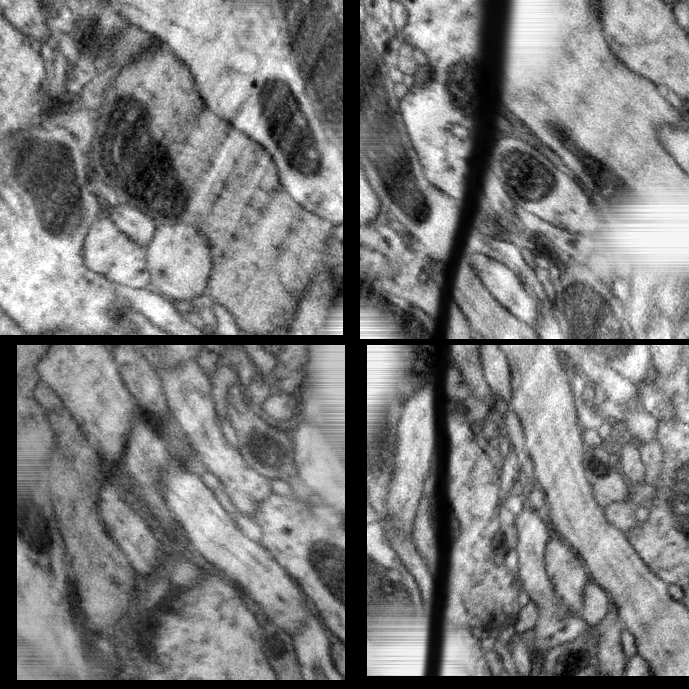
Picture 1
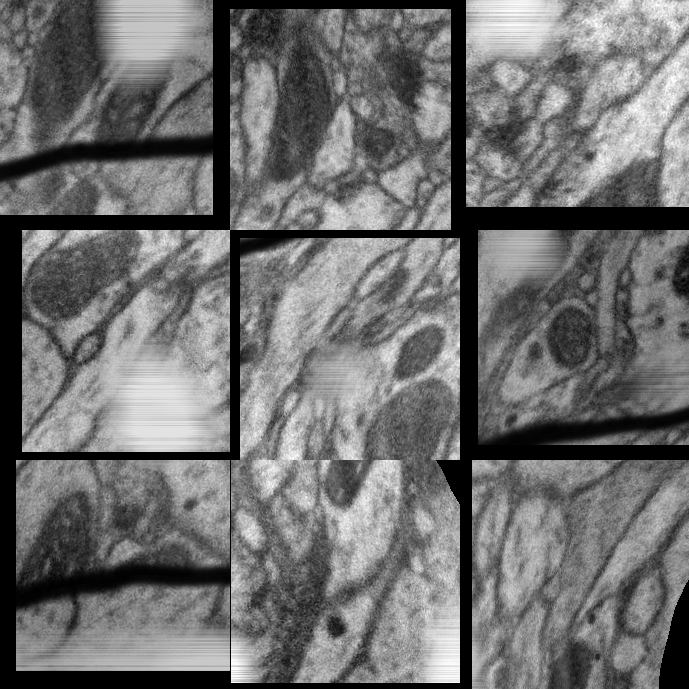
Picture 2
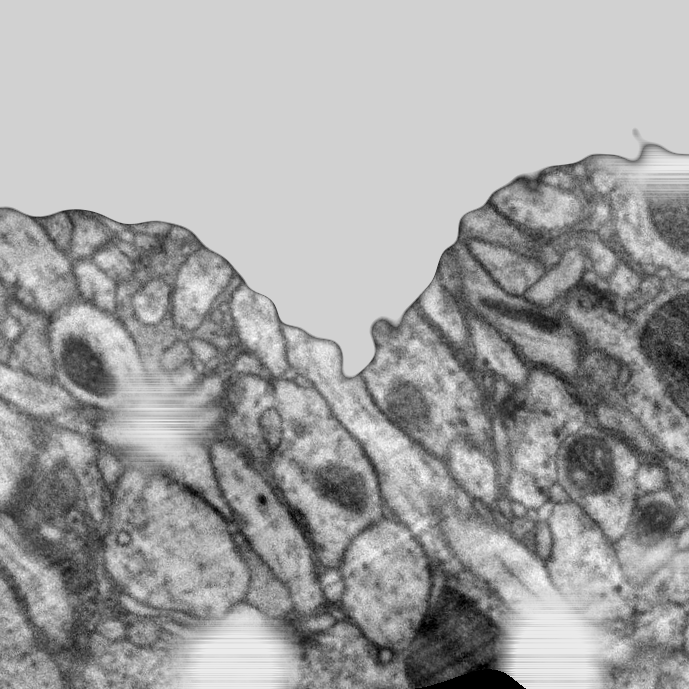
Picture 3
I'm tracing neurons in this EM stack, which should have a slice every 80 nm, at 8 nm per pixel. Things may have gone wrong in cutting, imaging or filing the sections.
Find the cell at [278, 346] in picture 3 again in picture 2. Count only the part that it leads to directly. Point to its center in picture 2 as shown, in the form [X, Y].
[337, 154]

